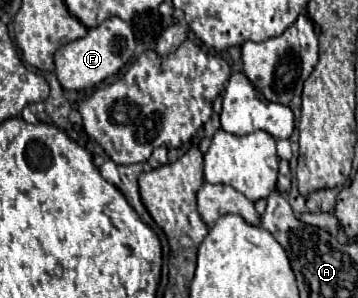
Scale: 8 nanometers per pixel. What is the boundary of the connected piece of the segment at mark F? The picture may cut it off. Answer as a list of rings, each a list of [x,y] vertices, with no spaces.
[[[107,18],[97,28],[91,28],[85,38],[69,42],[57,50],[55,74],[65,90],[73,92],[87,90],[123,70],[131,62],[133,54],[135,54],[135,36],[129,24],[125,24],[121,18]]]

